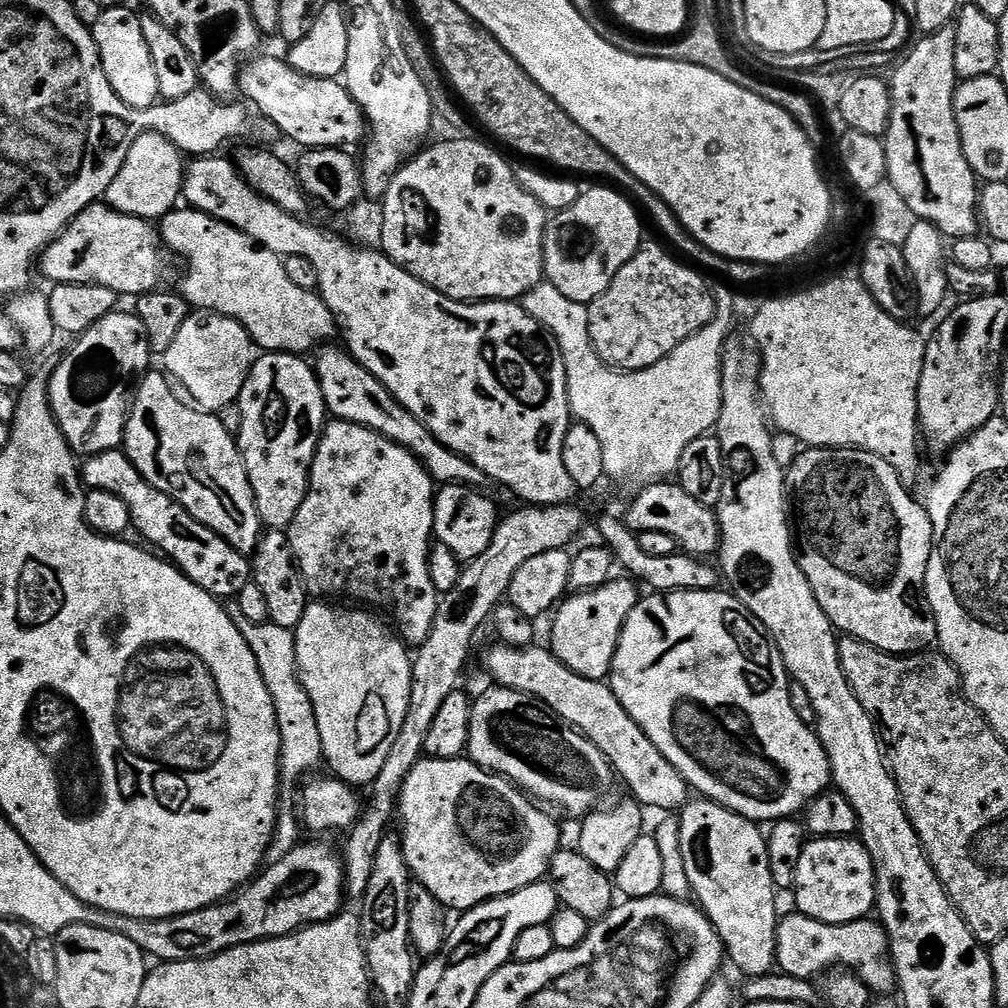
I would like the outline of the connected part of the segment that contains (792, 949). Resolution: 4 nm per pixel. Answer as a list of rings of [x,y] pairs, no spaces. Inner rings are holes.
[[[793,914],[779,921],[776,930],[776,963],[788,976],[812,980],[816,975],[827,973],[829,970],[849,969],[859,976],[862,983],[868,987],[872,994],[892,994],[897,991],[898,981],[896,967],[892,964],[888,935],[884,925],[876,918],[855,920],[849,924],[823,924],[809,916]]]

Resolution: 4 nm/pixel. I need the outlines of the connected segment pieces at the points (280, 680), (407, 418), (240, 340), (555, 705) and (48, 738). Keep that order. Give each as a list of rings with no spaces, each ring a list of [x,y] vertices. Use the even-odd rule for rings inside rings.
[[[238,602],[229,603],[227,609],[228,616],[236,623],[238,630],[246,638],[250,650],[254,650],[258,670],[272,695],[274,710],[280,727],[280,800],[277,804],[276,830],[272,835],[270,846],[267,847],[263,863],[266,868],[270,868],[286,858],[290,847],[288,836],[292,839],[292,842],[301,839],[301,821],[296,819],[288,824],[288,803],[295,796],[297,799],[298,785],[307,781],[315,773],[312,771],[319,764],[323,765],[325,763],[324,751],[322,750],[322,734],[318,734],[318,718],[314,718],[314,702],[310,702],[310,694],[306,694],[306,690],[300,681],[295,631],[271,622],[266,624],[250,622],[250,618],[246,618],[246,614],[242,614],[242,606]]]
[[[321,347],[318,352],[320,357],[314,360],[316,376],[320,380],[322,398],[329,417],[366,426],[402,445],[424,463],[433,481],[441,485],[480,486],[480,483],[485,483],[485,474],[482,470],[478,470],[478,466],[474,466],[464,456],[459,456],[457,452],[438,442],[432,431],[418,418],[414,418],[414,414],[410,414],[406,406],[399,404],[394,394],[390,394],[390,390],[386,390],[381,380],[367,372],[364,365],[359,364],[343,347],[340,347],[341,349],[332,347]]]
[[[197,309],[189,313],[163,360],[165,371],[186,388],[185,393],[203,411],[219,412],[222,406],[239,399],[257,358],[252,336],[237,320],[218,315],[211,309]]]
[[[503,642],[496,645],[484,656],[484,664],[493,676],[495,683],[502,688],[525,692],[540,700],[550,710],[554,710],[571,728],[584,735],[612,764],[612,771],[629,788],[631,799],[645,809],[657,808],[660,814],[676,814],[689,803],[690,789],[686,778],[678,774],[674,766],[650,742],[650,738],[640,729],[638,722],[630,718],[630,714],[618,702],[611,687],[603,680],[582,678],[582,674],[574,674],[547,647],[511,648]]]
[[[44,684],[44,688],[36,688],[32,696],[28,696],[28,704],[24,704],[24,740],[44,756],[44,764],[52,768],[52,780],[56,780],[56,800],[60,800],[60,812],[68,816],[68,820],[96,820],[100,812],[104,812],[104,768],[94,759],[91,747],[86,746],[86,730],[92,724],[88,720],[88,712],[80,708],[80,700],[76,696],[68,696],[68,692],[60,692],[60,688],[52,688],[52,684]]]

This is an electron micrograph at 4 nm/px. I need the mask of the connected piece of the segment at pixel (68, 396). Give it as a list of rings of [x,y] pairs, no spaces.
[[[117,310],[111,312],[106,318],[102,318],[102,322],[98,322],[90,330],[83,332],[75,341],[75,344],[76,349],[64,361],[61,359],[57,363],[56,370],[52,374],[52,381],[48,384],[48,397],[52,403],[52,413],[56,416],[56,421],[66,438],[66,442],[72,447],[72,451],[77,457],[87,458],[97,456],[103,452],[115,452],[124,442],[124,428],[128,424],[128,414],[130,411],[130,394],[135,393],[140,381],[148,375],[153,367],[152,359],[154,359],[154,353],[152,347],[148,344],[148,335],[142,326],[142,322],[136,317],[135,311],[128,310],[128,312],[123,312],[123,310]]]

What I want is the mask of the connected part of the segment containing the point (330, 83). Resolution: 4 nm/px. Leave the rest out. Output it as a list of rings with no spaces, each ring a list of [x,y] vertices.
[[[262,57],[244,62],[238,88],[249,103],[258,106],[263,116],[278,126],[281,137],[289,136],[304,150],[359,145],[365,139],[364,111],[339,79],[314,78],[294,70],[283,57]]]

